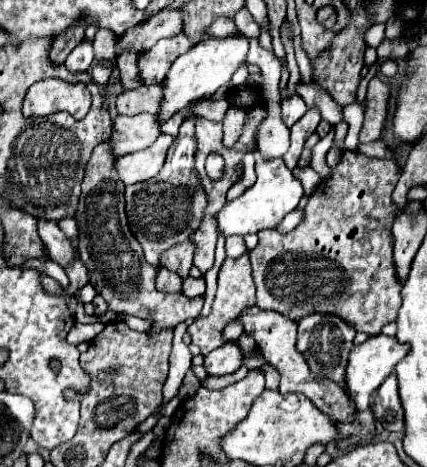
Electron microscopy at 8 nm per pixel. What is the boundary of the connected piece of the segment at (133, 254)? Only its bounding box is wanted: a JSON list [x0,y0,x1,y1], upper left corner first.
[76,142,204,334]

